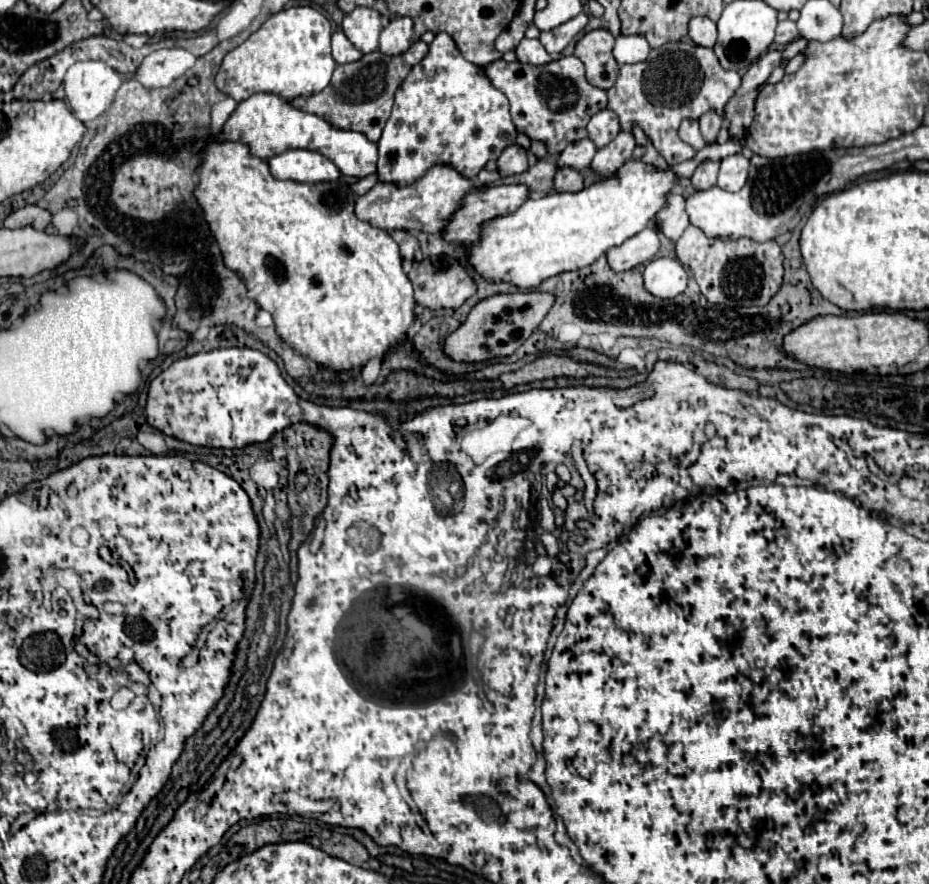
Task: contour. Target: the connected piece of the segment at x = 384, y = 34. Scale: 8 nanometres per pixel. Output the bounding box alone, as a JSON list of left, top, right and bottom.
[379,17,413,55]

